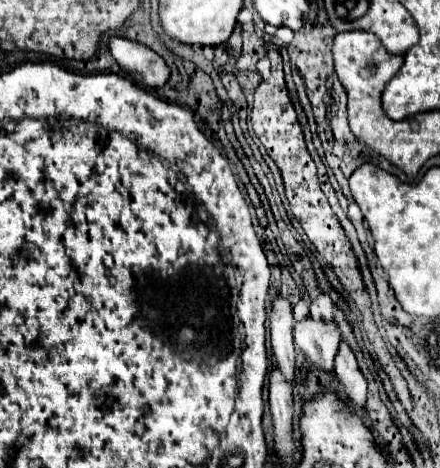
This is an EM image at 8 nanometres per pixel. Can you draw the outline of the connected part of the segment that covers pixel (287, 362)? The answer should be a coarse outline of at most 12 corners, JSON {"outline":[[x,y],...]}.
{"outline":[[278,295],[270,311],[272,353],[294,383],[292,305]]}

